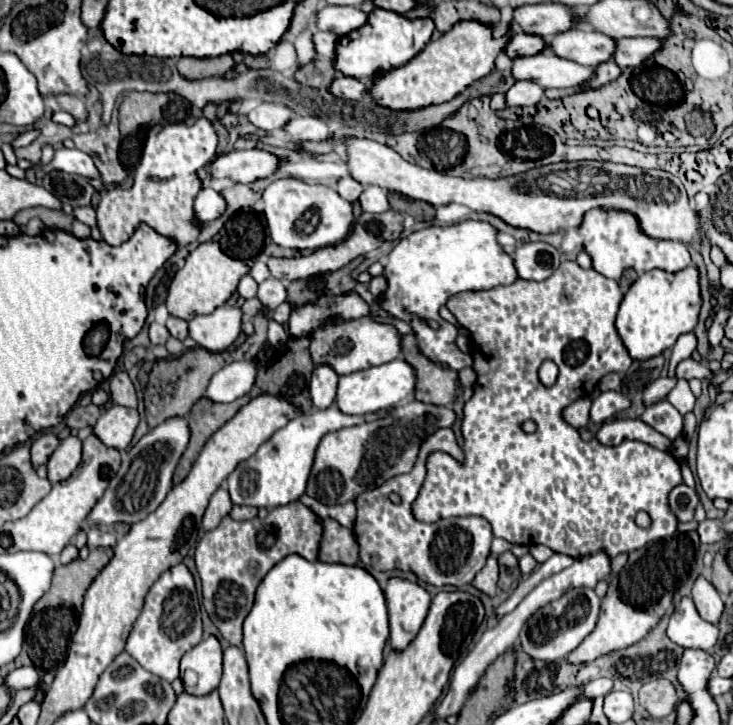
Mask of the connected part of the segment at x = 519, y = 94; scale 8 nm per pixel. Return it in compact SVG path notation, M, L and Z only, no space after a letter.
M519 80L505 92L507 106L533 106L541 98L543 98L543 88L529 80Z

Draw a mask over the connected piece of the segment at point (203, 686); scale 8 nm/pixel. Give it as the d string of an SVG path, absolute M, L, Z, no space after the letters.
M209 636L209 638L201 640L195 648L191 648L181 658L181 672L191 668L199 676L195 686L185 688L187 694L205 696L219 686L219 680L221 680L221 652L223 650L221 650L219 640L215 636Z

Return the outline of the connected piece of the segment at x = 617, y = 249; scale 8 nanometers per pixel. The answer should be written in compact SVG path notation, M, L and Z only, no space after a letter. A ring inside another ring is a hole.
M587 210L577 232L583 236L583 250L591 256L593 268L605 278L619 280L627 268L633 268L639 274L653 268L665 272L679 272L681 268L687 268L691 264L689 250L685 244L677 240L657 240L649 238L647 234L641 234L637 218L633 218L633 214L629 214L627 210Z

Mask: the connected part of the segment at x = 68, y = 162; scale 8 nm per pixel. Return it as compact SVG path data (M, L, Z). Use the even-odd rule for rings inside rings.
M57 148L55 150L55 158L51 160L51 164L43 166L45 172L49 170L63 170L63 172L69 172L69 174L77 174L77 176L87 176L89 182L93 182L93 188L97 192L105 192L105 186L103 186L103 178L93 162L93 158L87 154L87 152L81 152L77 148L69 150L69 148Z

